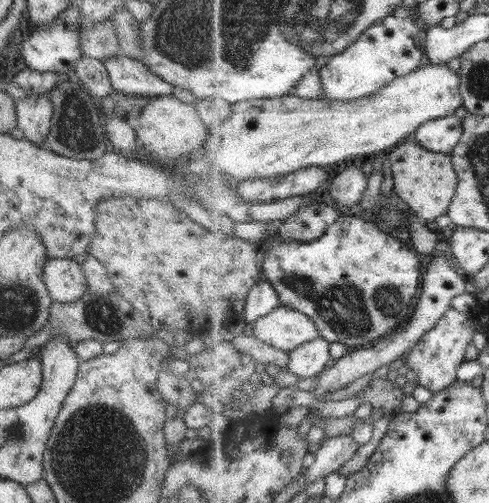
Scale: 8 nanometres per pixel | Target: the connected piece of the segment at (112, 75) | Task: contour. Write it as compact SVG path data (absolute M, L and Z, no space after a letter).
M116 54L102 60L110 86L122 94L156 97L170 95L174 87L158 78L139 60Z

